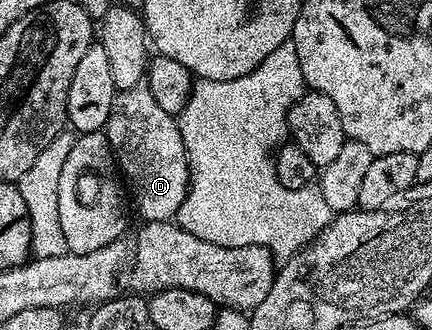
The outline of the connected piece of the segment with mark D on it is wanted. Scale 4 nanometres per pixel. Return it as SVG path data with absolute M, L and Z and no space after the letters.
M147 86L126 88L118 91L113 99L111 114L107 118L103 129L105 137L109 139L109 150L119 169L120 175L133 187L131 200L137 203L137 212L142 221L168 220L172 221L177 215L179 206L183 204L183 198L189 192L189 159L183 146L180 123L174 117L162 110L151 98L151 90Z

